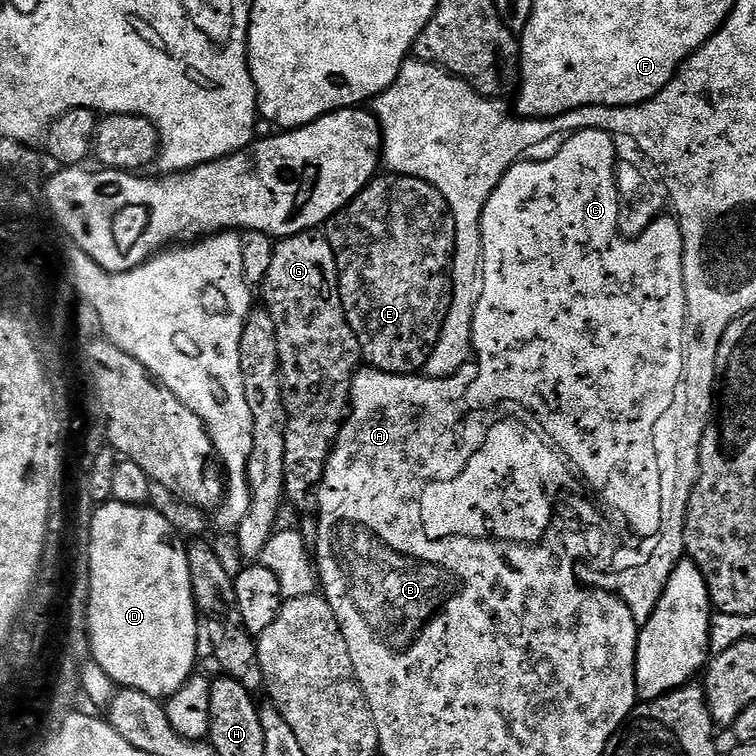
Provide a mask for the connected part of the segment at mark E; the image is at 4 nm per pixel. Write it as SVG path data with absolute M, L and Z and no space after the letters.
M380 174L372 179L341 212L335 212L323 225L322 231L330 242L330 250L334 250L338 282L340 283L340 297L346 318L350 322L350 330L358 338L358 346L363 363L369 368L377 368L386 374L395 376L410 376L421 371L420 368L428 359L433 359L433 352L442 334L443 322L446 321L447 311L450 310L452 300L452 263L455 252L455 222L450 206L434 186L425 180L413 176L397 176L395 174Z

